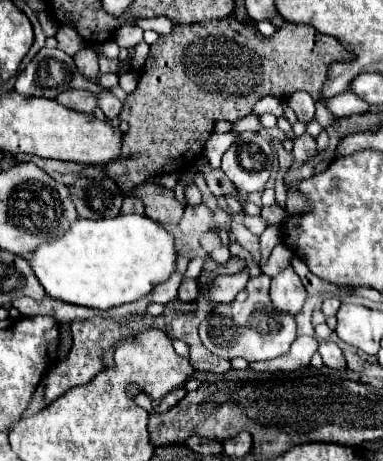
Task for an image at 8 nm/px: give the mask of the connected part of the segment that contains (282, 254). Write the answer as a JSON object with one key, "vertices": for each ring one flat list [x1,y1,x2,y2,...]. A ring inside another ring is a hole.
{"vertices":[[279,243,279,245,271,251,267,263,261,265,261,273,263,273,263,275,269,275,269,277,275,277,277,271,281,271,281,267,289,265,291,257,293,257,293,253,291,253,283,243]]}

